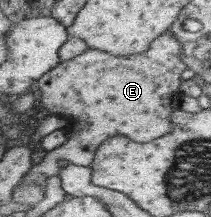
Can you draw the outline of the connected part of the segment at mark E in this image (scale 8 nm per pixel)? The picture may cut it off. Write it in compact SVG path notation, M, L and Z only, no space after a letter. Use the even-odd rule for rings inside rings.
M164 34L152 44L152 50L148 54L116 58L102 50L88 50L78 58L62 62L50 73L46 73L37 82L43 106L50 113L80 122L82 127L74 135L69 133L66 144L56 150L46 151L43 159L24 176L24 185L39 184L59 174L58 160L91 167L100 144L110 136L124 134L128 138L136 138L136 142L152 142L175 129L171 116L179 108L182 93L183 81L179 74L188 68L187 63L180 60L183 46L174 36Z

